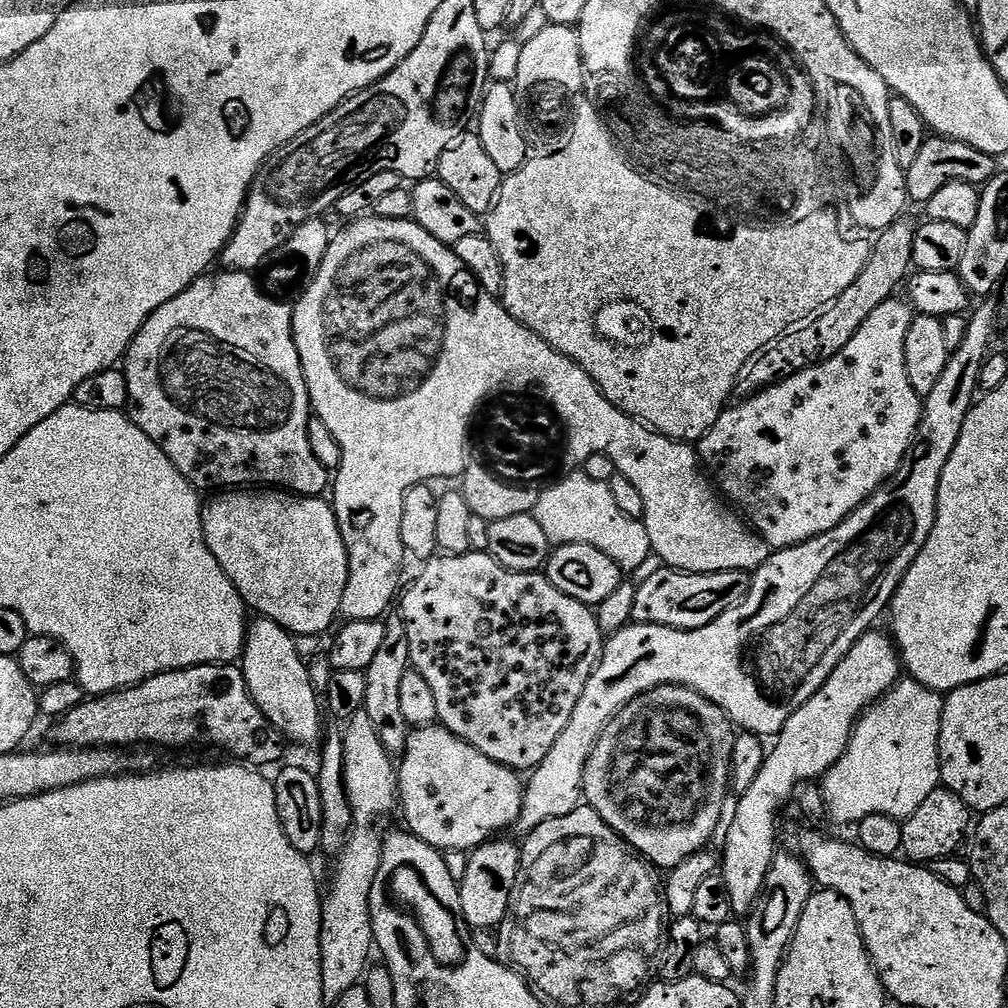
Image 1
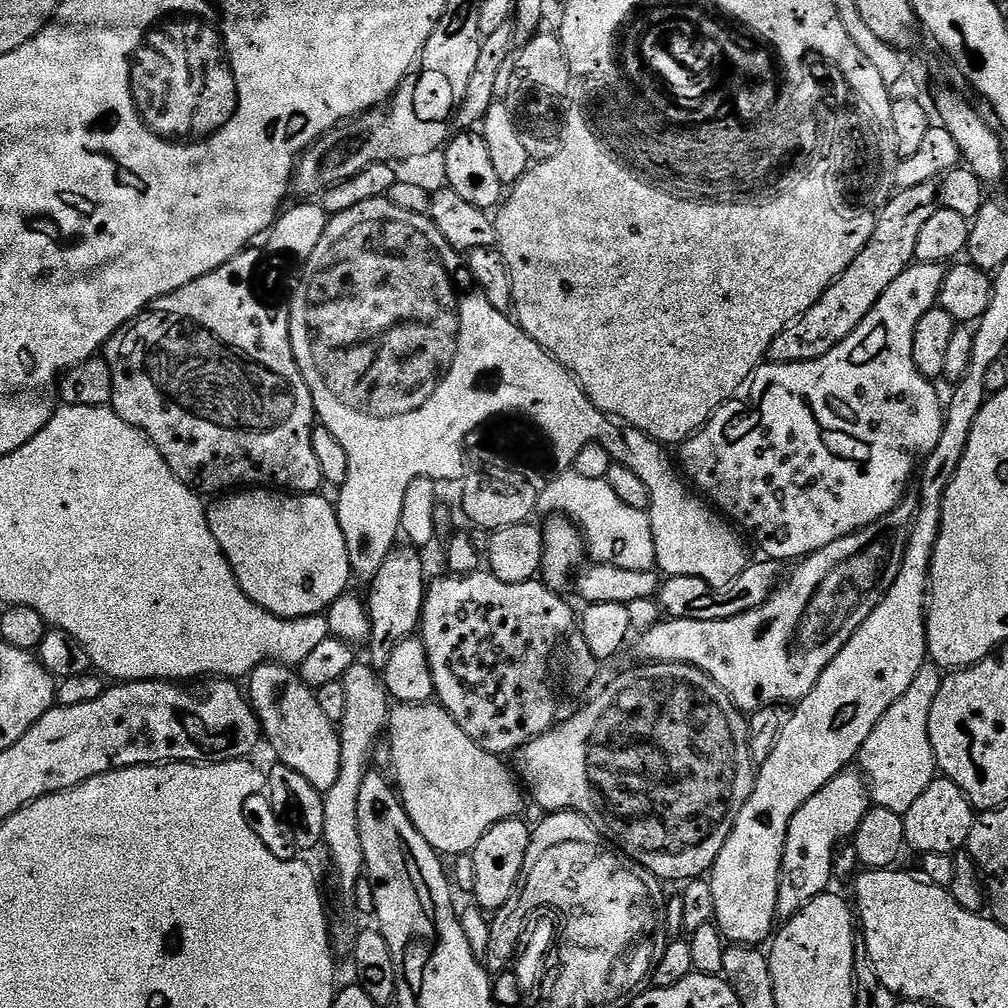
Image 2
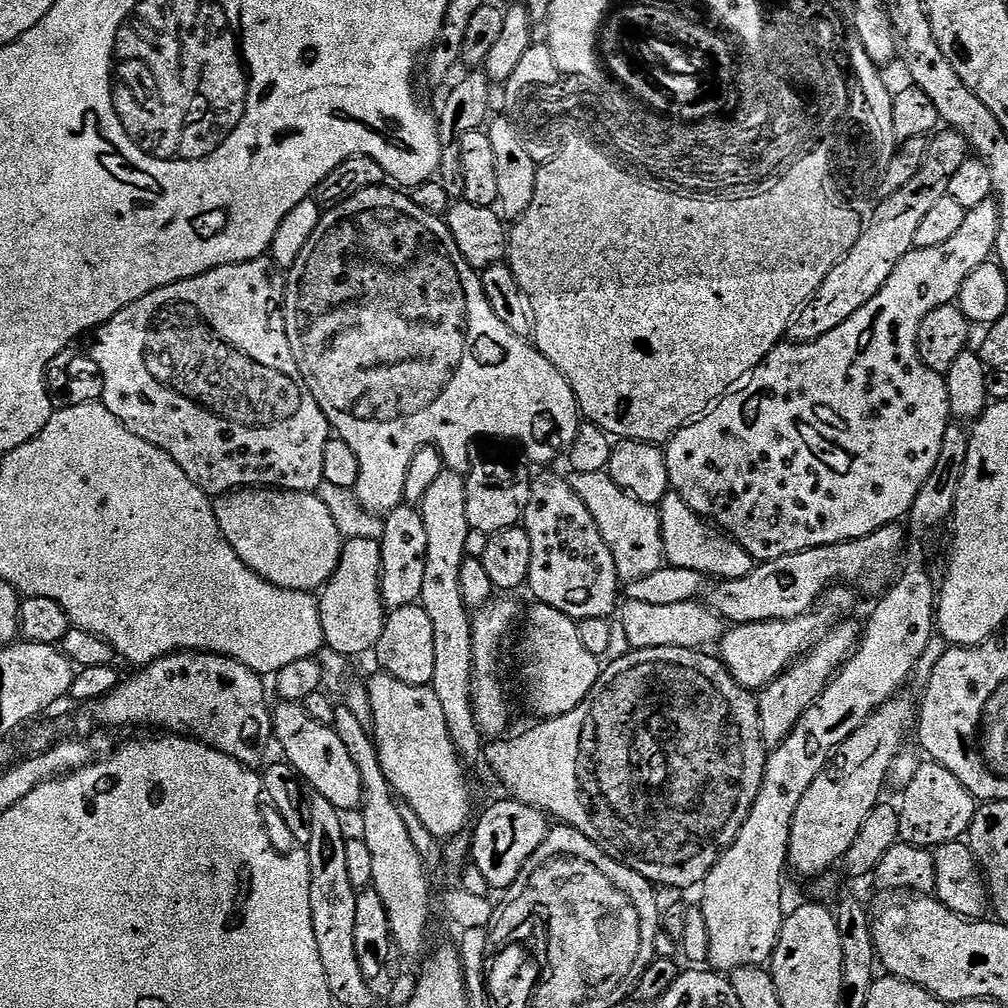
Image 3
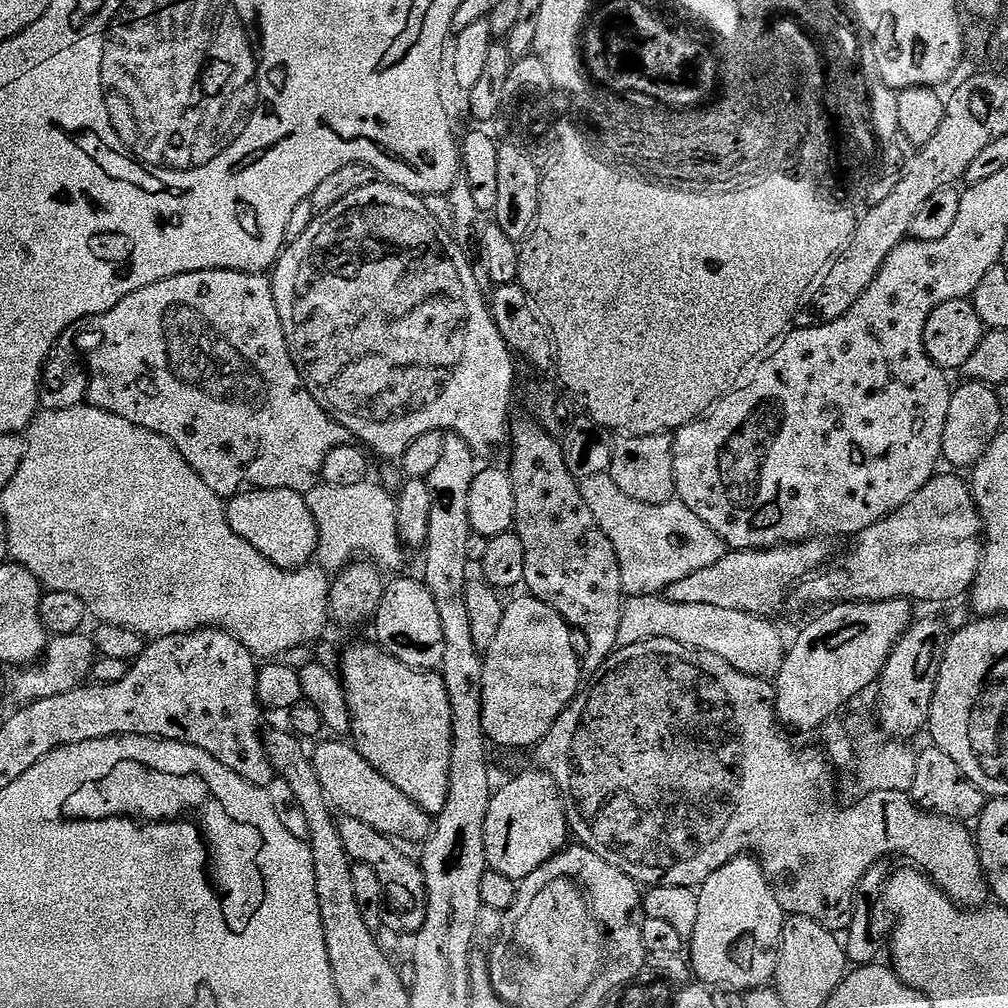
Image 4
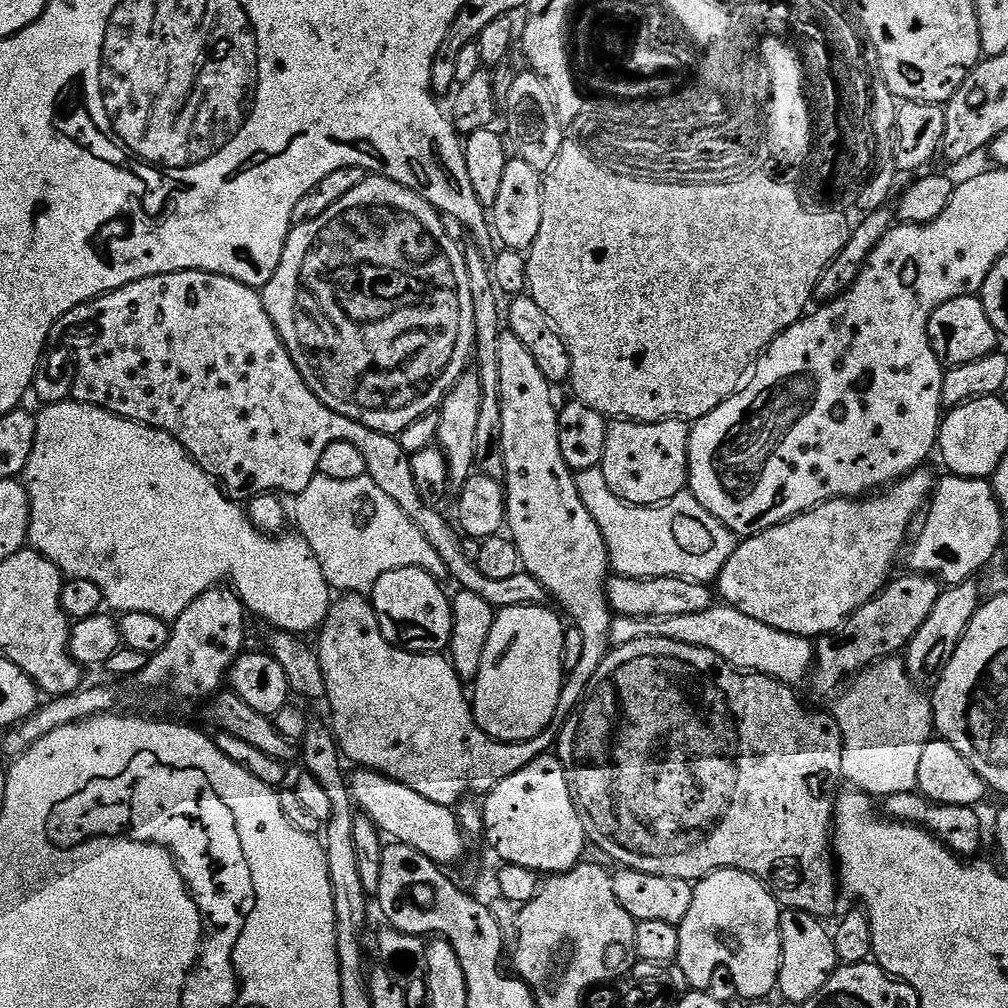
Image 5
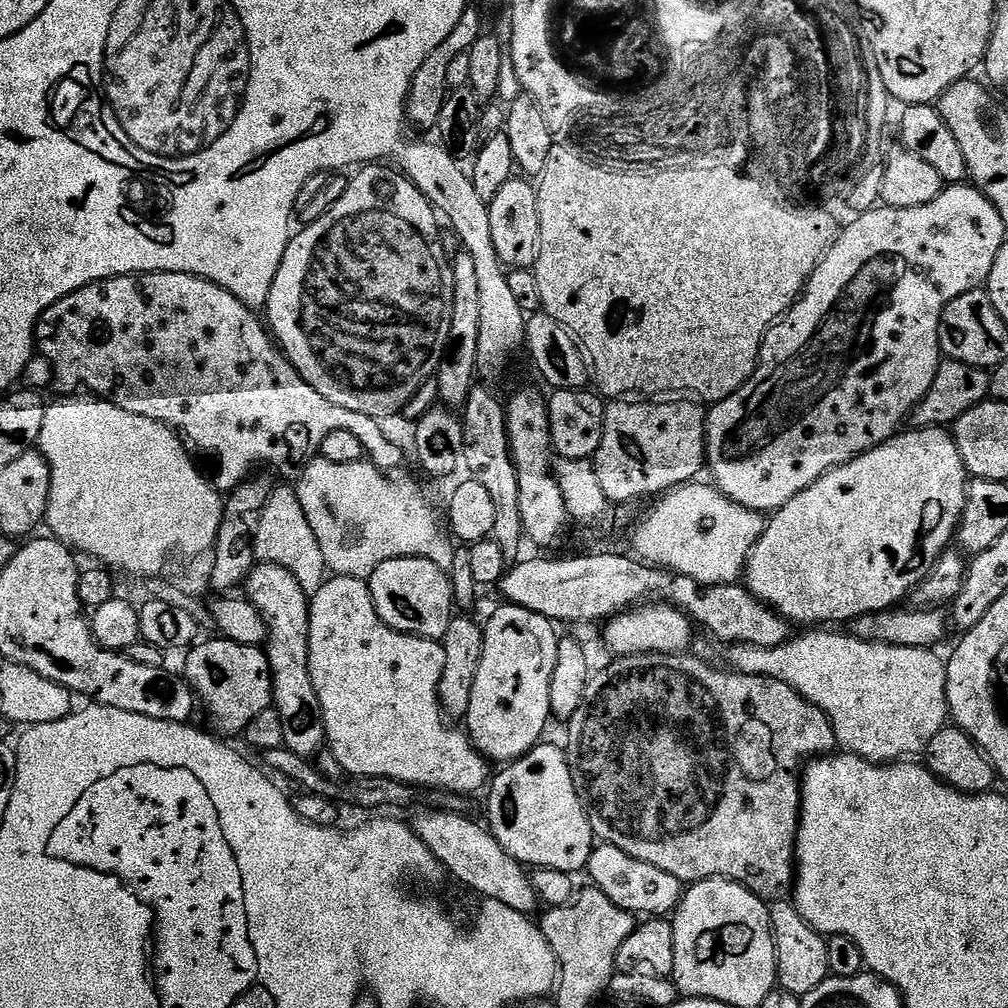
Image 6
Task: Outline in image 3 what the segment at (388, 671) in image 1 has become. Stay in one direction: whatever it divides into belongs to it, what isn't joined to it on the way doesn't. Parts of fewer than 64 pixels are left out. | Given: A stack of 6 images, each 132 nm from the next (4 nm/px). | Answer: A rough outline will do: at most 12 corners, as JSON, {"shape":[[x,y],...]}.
{"shape":[[402,502],[383,517],[381,597],[388,610],[419,601],[426,522]]}

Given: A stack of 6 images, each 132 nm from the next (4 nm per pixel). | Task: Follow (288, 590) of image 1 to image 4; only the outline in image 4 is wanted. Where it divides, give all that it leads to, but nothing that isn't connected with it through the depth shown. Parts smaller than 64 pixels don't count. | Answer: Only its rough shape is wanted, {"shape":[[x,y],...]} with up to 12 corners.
{"shape":[[285,488],[241,490],[228,521],[262,558],[303,568],[318,526]]}

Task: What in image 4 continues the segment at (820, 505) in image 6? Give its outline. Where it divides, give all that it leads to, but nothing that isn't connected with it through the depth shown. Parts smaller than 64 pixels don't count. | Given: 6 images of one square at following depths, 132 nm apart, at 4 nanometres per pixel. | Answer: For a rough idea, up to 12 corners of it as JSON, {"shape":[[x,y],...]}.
{"shape":[[823,539],[728,550],[670,602],[772,618],[829,559]]}

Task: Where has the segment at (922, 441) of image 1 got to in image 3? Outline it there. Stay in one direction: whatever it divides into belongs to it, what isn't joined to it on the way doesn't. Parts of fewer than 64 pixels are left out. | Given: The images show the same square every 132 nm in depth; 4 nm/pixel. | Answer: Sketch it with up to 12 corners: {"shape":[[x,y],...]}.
{"shape":[[833,586],[793,620],[738,624],[718,655],[742,687],[763,690],[849,615]]}

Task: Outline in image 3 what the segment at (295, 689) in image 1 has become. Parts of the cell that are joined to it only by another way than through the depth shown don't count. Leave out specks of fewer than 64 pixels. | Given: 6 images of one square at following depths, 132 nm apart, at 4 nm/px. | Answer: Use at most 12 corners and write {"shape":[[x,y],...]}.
{"shape":[[303,703],[272,713],[283,759],[341,813],[364,802],[336,731]]}

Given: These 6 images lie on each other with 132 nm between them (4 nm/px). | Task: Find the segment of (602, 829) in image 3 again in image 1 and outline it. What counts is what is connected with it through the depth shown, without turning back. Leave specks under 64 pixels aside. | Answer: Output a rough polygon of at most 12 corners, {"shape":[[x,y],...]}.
{"shape":[[659,684],[604,726],[583,799],[676,868],[725,819],[737,729]]}

